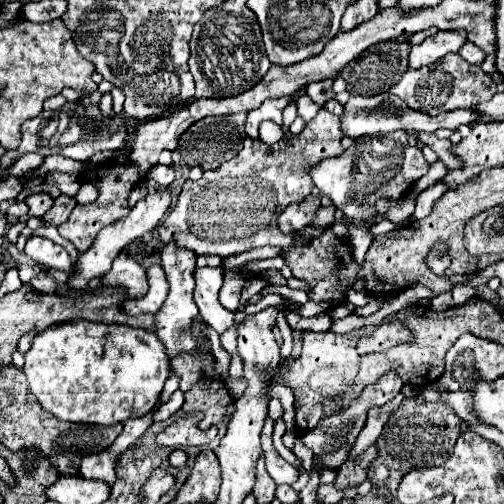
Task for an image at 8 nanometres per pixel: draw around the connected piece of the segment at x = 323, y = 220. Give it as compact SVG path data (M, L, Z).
M320 206L320 208L316 210L316 216L314 216L314 220L310 222L310 226L322 228L322 230L330 228L330 226L334 224L334 212L336 212L334 206Z

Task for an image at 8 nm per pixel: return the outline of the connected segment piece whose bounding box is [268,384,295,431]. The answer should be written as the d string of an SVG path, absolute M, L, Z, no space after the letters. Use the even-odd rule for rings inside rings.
M282 384L270 385L269 389L272 389L272 395L268 393L268 397L270 399L277 397L282 404L284 410L282 418L285 421L287 431L294 430L294 390L288 386L282 386Z

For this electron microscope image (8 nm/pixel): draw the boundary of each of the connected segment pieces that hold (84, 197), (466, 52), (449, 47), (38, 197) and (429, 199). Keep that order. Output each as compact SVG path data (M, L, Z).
M83 182L81 184L79 192L75 196L78 204L91 203L98 197L99 191L93 184L90 182Z
M468 42L468 44L460 50L460 56L462 56L464 60L468 60L470 64L482 64L484 58L486 58L486 52L482 52L476 44Z
M446 30L438 32L430 38L426 38L422 44L412 48L412 60L410 68L422 68L428 64L434 64L436 60L444 58L450 52L458 52L468 42L466 30Z
M32 194L32 196L28 196L26 198L26 204L30 206L30 212L28 212L28 216L44 216L48 210L50 210L50 206L54 204L54 200L50 198L50 194Z
M437 183L424 190L417 198L415 210L412 214L414 220L419 220L428 216L428 214L432 212L434 202L447 190L448 187L443 183Z

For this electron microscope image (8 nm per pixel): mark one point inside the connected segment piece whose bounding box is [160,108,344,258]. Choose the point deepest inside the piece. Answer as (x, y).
(235, 208)

